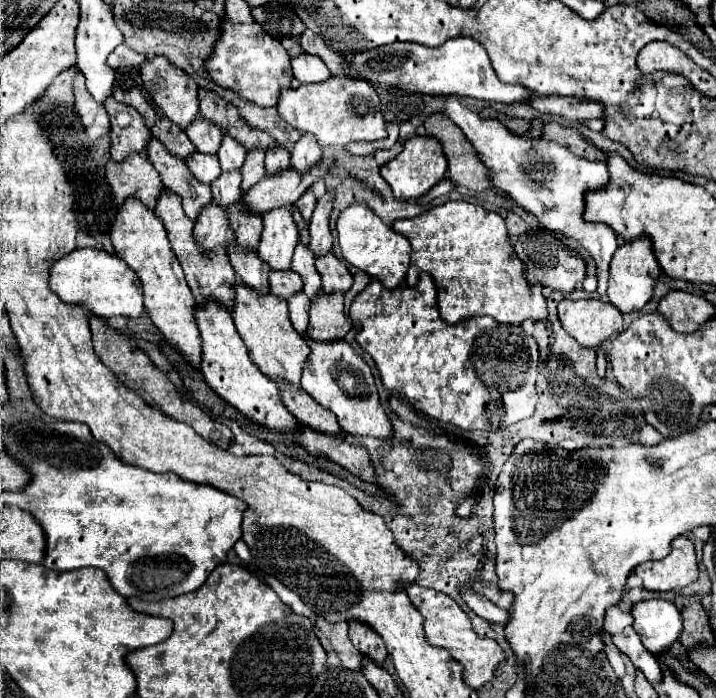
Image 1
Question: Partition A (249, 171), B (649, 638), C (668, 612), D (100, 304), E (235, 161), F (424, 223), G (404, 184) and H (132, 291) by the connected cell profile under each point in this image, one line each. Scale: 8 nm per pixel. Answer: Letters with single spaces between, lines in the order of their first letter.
A
B C
D H
E
F
G

